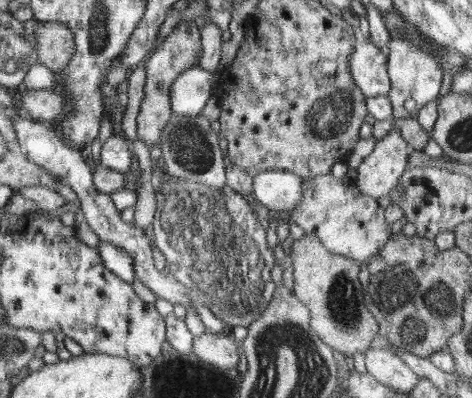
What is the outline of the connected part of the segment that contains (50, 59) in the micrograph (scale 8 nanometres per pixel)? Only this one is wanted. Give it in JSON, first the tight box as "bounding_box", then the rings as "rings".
{"bounding_box":[35,20,78,72],"rings":[[[39,20],[35,35],[39,42],[40,62],[56,72],[67,70],[78,55],[75,34],[71,25]]]}

